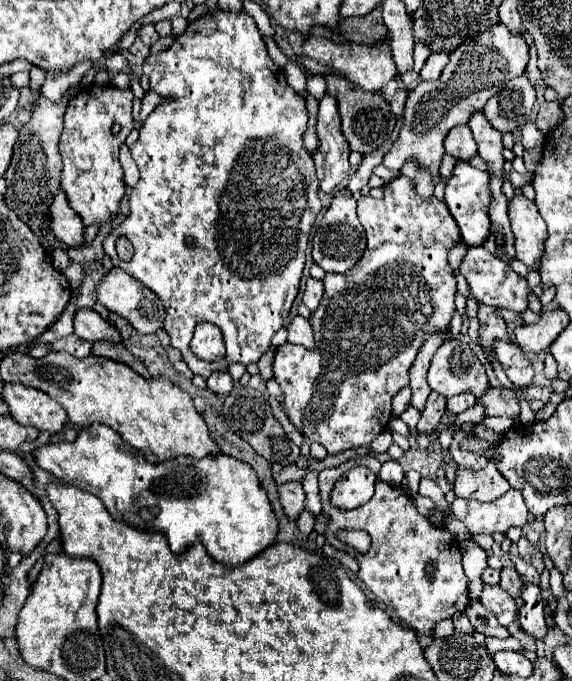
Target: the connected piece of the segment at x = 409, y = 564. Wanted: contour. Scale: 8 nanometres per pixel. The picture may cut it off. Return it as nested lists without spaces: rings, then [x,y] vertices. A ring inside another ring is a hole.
[[[367,454],[361,458],[359,456],[351,458],[337,468],[323,470],[323,476],[319,476],[319,494],[321,494],[321,502],[323,502],[323,514],[329,518],[325,538],[337,550],[347,552],[347,544],[341,544],[335,538],[335,532],[339,528],[365,528],[373,538],[369,552],[365,552],[365,554],[349,552],[357,558],[357,562],[361,566],[359,578],[385,606],[389,606],[397,612],[397,616],[401,618],[401,622],[405,622],[405,626],[413,628],[417,634],[431,636],[435,626],[441,620],[453,618],[457,612],[465,612],[465,608],[469,606],[467,576],[461,566],[459,546],[445,528],[433,526],[425,516],[421,516],[417,512],[413,500],[409,498],[409,494],[405,494],[405,490],[401,486],[391,488],[381,478],[377,478],[377,482],[375,482],[375,496],[371,498],[369,504],[365,504],[357,510],[351,510],[351,512],[341,512],[341,510],[333,508],[333,504],[329,502],[333,484],[341,478],[343,472],[347,472],[349,468],[353,468],[357,464],[371,468],[371,472],[375,472],[375,474],[379,474],[379,468],[381,468],[381,462],[375,456]],[[427,564],[433,564],[437,568],[433,578],[427,578],[427,574],[425,574]]]

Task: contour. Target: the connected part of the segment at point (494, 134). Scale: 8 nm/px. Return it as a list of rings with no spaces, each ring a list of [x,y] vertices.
[[[473,110],[469,128],[473,132],[473,138],[479,146],[479,156],[489,162],[489,172],[501,176],[503,174],[503,144],[501,144],[501,134],[487,122],[481,110]]]

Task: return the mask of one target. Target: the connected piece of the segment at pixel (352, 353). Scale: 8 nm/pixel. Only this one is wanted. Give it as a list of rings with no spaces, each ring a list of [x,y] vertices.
[[[399,176],[385,186],[381,200],[361,196],[357,216],[365,228],[367,248],[359,264],[347,274],[327,274],[323,278],[323,300],[309,318],[315,332],[315,350],[285,342],[275,350],[273,362],[273,378],[285,394],[285,414],[305,438],[323,444],[329,454],[353,446],[369,446],[387,428],[391,398],[409,384],[409,368],[425,336],[445,330],[455,314],[453,298],[457,288],[447,254],[461,236],[445,202],[437,198],[423,200],[415,194],[413,182]]]

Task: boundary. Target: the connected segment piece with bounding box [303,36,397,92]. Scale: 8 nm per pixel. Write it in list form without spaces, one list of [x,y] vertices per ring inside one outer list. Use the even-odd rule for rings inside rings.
[[[311,36],[303,44],[303,56],[313,58],[319,64],[327,64],[327,66],[337,68],[347,80],[351,80],[353,84],[357,84],[357,86],[361,86],[363,90],[369,90],[369,92],[379,92],[389,80],[393,80],[397,76],[397,66],[395,66],[393,56],[391,56],[389,40],[367,46],[367,44],[353,44],[353,42],[351,44],[335,44],[329,38]]]

